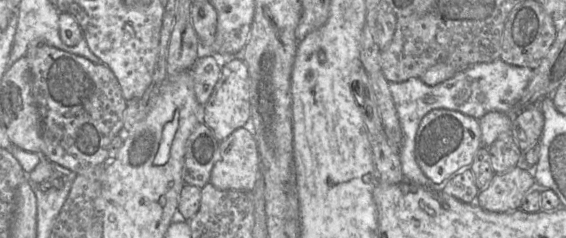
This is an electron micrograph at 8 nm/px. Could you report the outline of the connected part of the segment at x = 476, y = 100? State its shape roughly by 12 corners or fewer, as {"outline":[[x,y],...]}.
{"outline":[[501,59],[436,84],[390,82],[405,180],[431,186],[415,137],[434,109],[508,113],[534,70]]}

